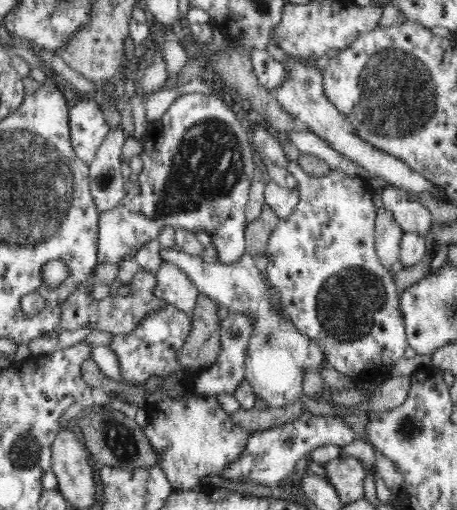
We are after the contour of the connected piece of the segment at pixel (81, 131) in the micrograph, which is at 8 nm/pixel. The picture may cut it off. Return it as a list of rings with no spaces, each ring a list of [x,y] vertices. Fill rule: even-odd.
[[[80,97],[69,108],[70,140],[77,159],[90,166],[102,141],[111,130],[103,111],[91,99]]]

